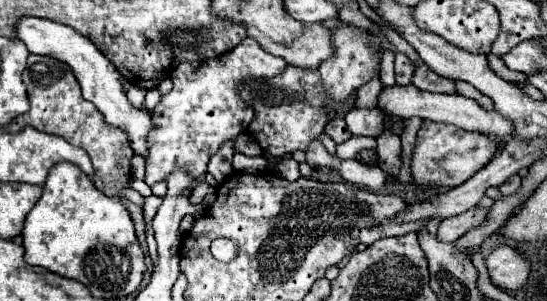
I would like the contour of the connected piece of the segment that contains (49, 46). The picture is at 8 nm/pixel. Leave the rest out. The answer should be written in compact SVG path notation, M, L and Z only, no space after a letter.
M30 16L22 18L18 22L16 32L18 32L18 38L26 44L28 52L52 56L52 58L68 64L70 70L74 72L78 84L82 86L82 96L102 112L104 120L110 126L118 126L118 128L126 130L134 154L146 158L146 134L154 128L152 114L146 108L136 108L130 104L130 100L126 98L126 92L122 88L122 84L124 84L122 74L86 36L82 36L80 32L76 32L74 28L68 28L64 24L58 24L52 20L42 20L42 18L30 18Z

